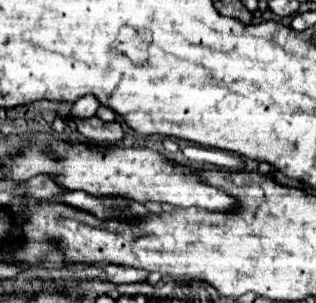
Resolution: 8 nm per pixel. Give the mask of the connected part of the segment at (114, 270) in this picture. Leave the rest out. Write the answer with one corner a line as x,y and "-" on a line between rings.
105,265
103,267
105,273
107,273
107,279
115,285
121,285
121,283
135,283
135,281
145,281
149,273
145,271
139,271
139,269
129,269
129,267
121,267
121,265

